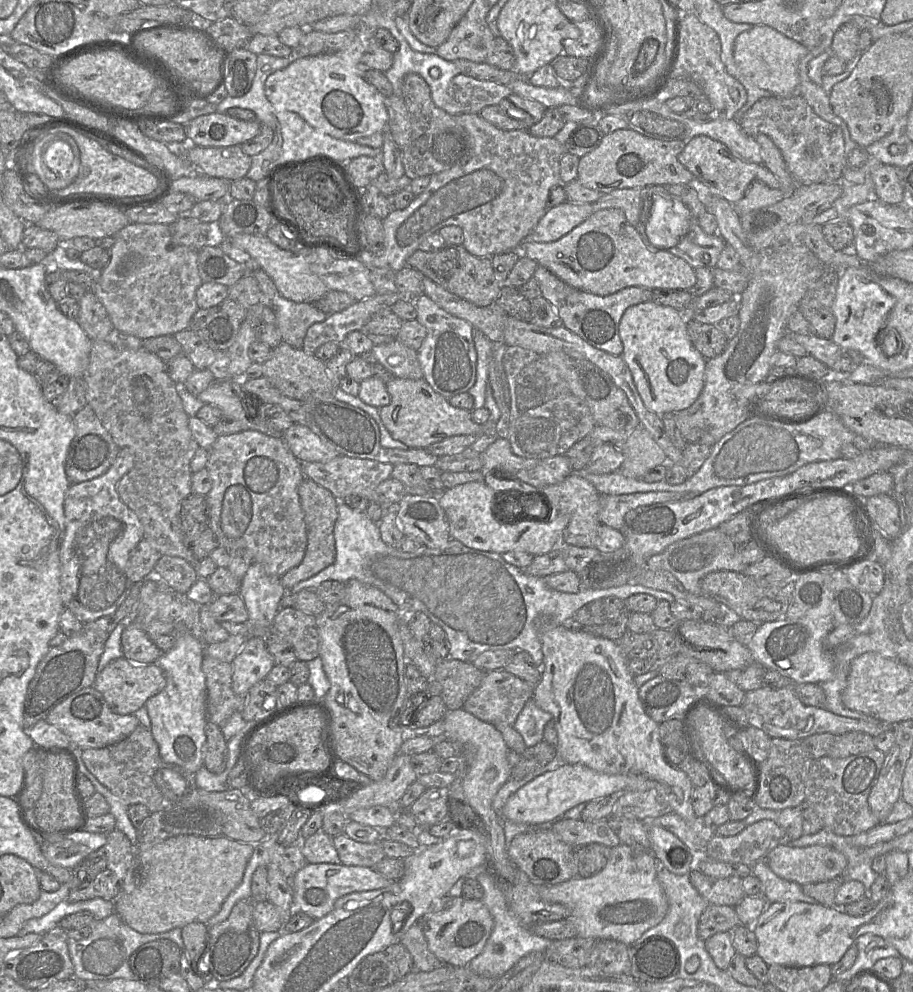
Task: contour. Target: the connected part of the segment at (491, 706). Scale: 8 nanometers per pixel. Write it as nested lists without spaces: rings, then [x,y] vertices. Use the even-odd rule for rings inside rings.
[[[505,669],[490,670],[485,675],[479,687],[465,701],[463,708],[472,715],[490,724],[513,725],[525,706],[534,695],[534,686],[515,676]]]

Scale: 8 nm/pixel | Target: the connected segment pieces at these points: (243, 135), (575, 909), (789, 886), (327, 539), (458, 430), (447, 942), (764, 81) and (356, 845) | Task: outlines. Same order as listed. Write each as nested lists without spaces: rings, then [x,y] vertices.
[[[220,112],[201,115],[184,126],[190,145],[202,147],[241,145],[260,132],[257,119],[241,120]]]
[[[619,844],[612,847],[605,867],[591,877],[574,877],[555,885],[538,885],[541,899],[550,903],[560,903],[569,910],[570,920],[576,927],[577,936],[584,939],[611,939],[630,945],[645,931],[659,924],[668,912],[668,901],[658,881],[658,860],[647,851],[635,851],[630,846]]]
[[[765,859],[752,866],[752,874],[760,880],[761,895],[767,900],[768,904],[773,902],[817,903],[814,898],[803,892],[800,884],[777,876]]]
[[[306,477],[298,487],[298,494],[307,527],[307,547],[301,563],[280,578],[280,583],[286,590],[318,574],[333,564],[336,557],[334,526],[338,517],[338,503],[340,501],[329,490]]]
[[[393,377],[386,383],[390,403],[379,408],[383,424],[391,437],[408,448],[425,449],[447,437],[458,435],[483,435],[482,425],[471,418],[471,411],[452,406],[448,399],[436,392],[424,378],[406,379]]]
[[[446,896],[441,903],[429,907],[429,912],[419,920],[430,951],[444,964],[467,966],[484,949],[494,927],[494,920],[488,908],[481,900]]]
[[[753,25],[740,33],[734,42],[733,57],[741,73],[754,85],[773,96],[790,97],[799,85],[799,62],[810,50],[766,25]]]
[[[342,833],[333,837],[334,846],[340,861],[346,866],[365,866],[373,868],[386,857],[380,841],[361,843]]]

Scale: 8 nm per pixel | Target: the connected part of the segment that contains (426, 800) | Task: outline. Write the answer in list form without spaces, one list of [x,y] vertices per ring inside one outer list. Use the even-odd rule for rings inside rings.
[[[449,787],[428,788],[409,808],[419,827],[430,828],[448,818]]]

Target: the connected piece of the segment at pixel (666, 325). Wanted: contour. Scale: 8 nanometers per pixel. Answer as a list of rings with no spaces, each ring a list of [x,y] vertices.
[[[652,301],[631,306],[621,317],[619,336],[623,345],[622,358],[629,367],[635,386],[648,410],[662,416],[686,409],[696,401],[704,387],[707,359],[691,343],[683,313]]]

